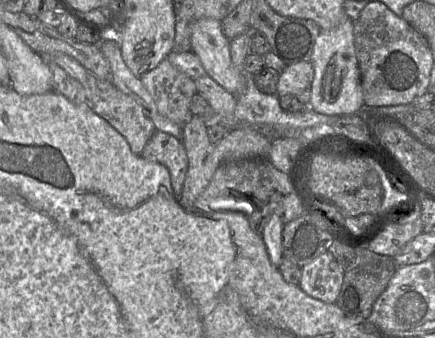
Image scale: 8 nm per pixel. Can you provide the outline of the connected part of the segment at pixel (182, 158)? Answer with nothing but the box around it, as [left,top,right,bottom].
[140,130,188,195]

